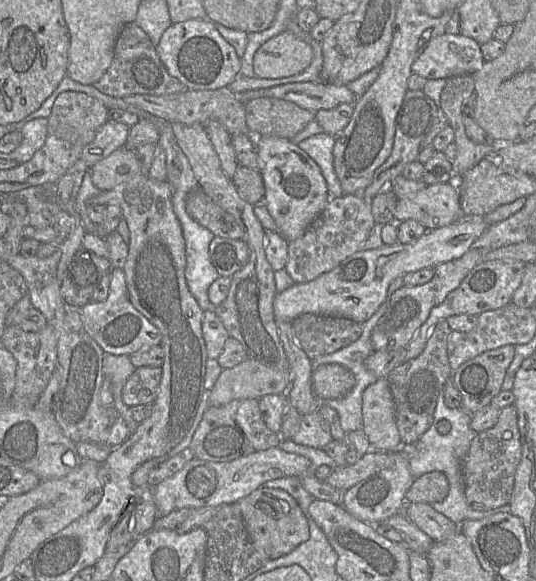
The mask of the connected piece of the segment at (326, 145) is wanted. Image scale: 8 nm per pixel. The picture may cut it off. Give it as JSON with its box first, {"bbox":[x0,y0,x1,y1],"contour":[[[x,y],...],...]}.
{"bbox":[298,132,343,198],"contour":[[[323,132],[313,135],[298,144],[300,149],[308,154],[319,166],[330,198],[337,198],[343,195],[343,190],[333,164],[334,143],[335,136]]]}

